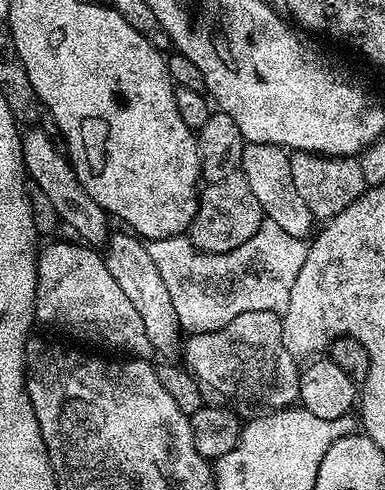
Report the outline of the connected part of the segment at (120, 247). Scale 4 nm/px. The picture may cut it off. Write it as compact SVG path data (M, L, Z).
M113 231L109 235L102 252L106 266L114 282L118 282L126 298L130 298L134 310L138 310L142 326L146 326L146 338L150 338L153 349L157 353L172 352L175 348L177 351L182 344L182 329L178 313L174 311L174 300L166 290L166 282L162 282L162 274L158 274L158 266L154 266L154 258L150 258L147 243L135 234L124 232Z

